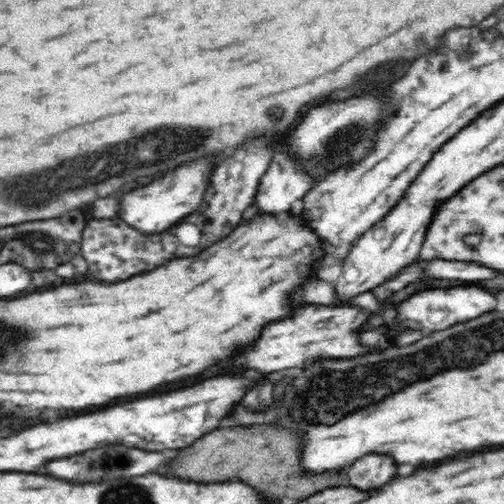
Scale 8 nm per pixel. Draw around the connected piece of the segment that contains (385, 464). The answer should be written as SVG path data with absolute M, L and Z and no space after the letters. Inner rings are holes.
M370 454L370 458L357 460L347 469L350 486L354 486L360 492L376 490L378 486L388 482L396 474L396 464L386 458L378 458L376 454Z

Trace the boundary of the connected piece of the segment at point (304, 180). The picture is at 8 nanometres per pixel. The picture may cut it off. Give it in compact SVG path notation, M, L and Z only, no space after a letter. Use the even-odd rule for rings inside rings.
M278 152L259 178L251 198L256 216L278 217L282 212L289 211L291 204L306 194L312 182L311 178L297 170L297 166L287 156Z

